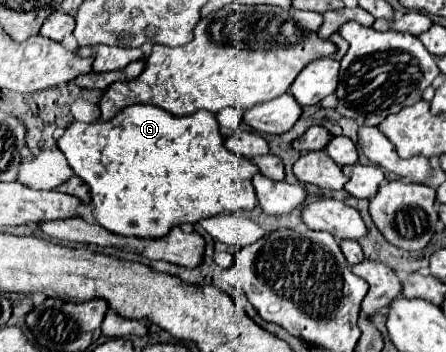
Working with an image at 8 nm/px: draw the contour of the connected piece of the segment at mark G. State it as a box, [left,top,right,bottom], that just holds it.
[57,105,259,237]

